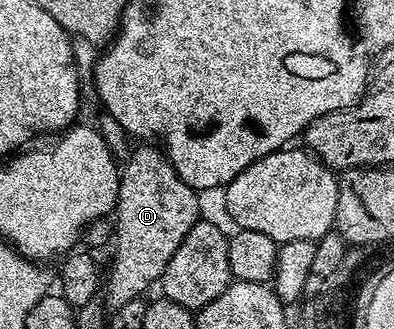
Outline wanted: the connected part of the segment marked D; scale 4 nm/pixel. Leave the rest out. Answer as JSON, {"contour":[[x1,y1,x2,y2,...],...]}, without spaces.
{"contour":[[142,143,133,151,119,174,114,210,114,259,102,289,102,304,107,312,143,296,143,292,161,278,172,254,201,220,199,199,196,190,176,173,163,148]]}

